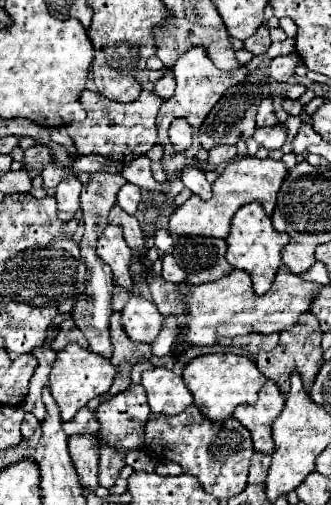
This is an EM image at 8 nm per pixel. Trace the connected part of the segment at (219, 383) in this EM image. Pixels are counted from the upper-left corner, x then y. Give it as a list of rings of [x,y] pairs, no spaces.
[[[213,352],[213,354],[193,358],[183,370],[183,382],[195,396],[195,406],[209,420],[221,422],[221,420],[227,420],[239,404],[255,402],[261,386],[265,384],[265,376],[257,370],[255,362],[245,356]]]

